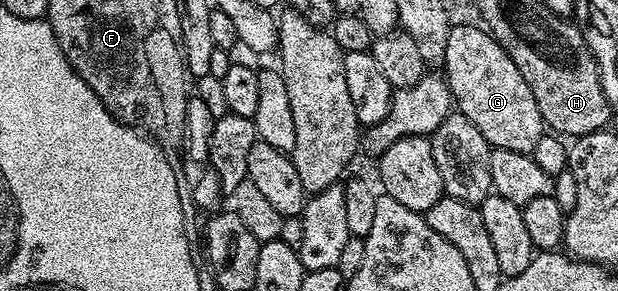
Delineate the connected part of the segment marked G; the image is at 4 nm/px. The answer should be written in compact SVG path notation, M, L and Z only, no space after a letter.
M455 23L448 34L448 46L444 61L444 79L450 88L450 94L457 111L462 113L480 134L490 143L491 148L516 150L517 152L533 153L536 142L544 134L542 115L538 109L536 98L532 98L532 90L528 90L528 82L524 82L524 74L516 70L516 62L508 58L506 51L496 42L485 27L474 24Z

